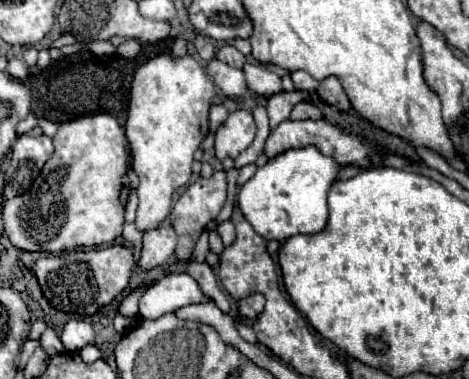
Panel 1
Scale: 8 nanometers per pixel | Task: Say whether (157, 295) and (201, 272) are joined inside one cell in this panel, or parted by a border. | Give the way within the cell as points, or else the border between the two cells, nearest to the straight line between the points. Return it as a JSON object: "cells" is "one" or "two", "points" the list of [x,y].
{"cells":"two","points":[[186,272],[197,281],[201,291],[208,295],[210,300]]}

